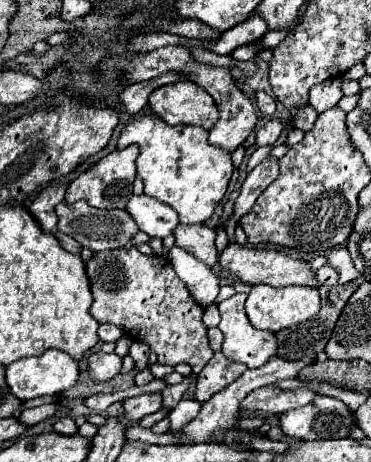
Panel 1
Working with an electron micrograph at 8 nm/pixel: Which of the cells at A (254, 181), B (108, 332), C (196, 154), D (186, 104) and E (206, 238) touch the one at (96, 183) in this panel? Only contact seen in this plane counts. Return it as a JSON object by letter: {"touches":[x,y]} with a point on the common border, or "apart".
{"A":"apart","B":"apart","C":{"touches":[138,152]},"D":"apart","E":"apart"}

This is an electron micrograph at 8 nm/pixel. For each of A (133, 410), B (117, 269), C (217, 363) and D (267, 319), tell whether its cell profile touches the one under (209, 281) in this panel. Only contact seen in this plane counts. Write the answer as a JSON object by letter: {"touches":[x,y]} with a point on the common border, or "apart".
{"A":"apart","B":{"touches":[183,282]},"C":"apart","D":"apart"}

